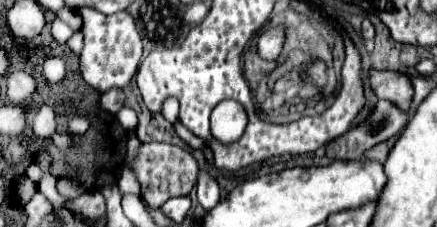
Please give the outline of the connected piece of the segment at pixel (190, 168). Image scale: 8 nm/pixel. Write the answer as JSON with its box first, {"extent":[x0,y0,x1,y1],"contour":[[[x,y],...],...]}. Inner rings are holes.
{"extent":[132,142,198,208],"contour":[[[150,142],[140,146],[140,154],[132,164],[134,174],[142,186],[142,198],[152,206],[160,208],[172,196],[186,196],[198,180],[198,162],[190,152],[162,142]]]}

